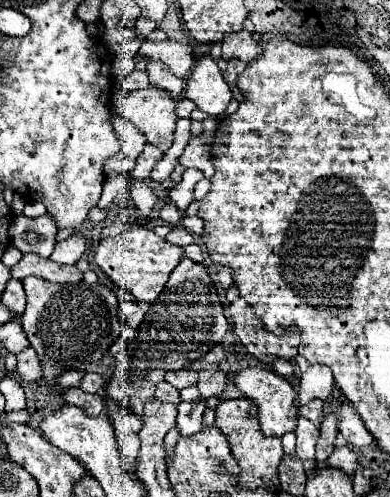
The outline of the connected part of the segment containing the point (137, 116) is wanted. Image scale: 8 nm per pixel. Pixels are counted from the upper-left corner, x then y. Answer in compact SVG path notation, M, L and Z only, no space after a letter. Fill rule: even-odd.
M147 86L131 92L127 98L119 98L119 94L112 98L123 116L127 116L135 126L139 126L139 130L145 132L149 144L155 144L163 152L171 148L179 116L175 114L177 100L167 90Z

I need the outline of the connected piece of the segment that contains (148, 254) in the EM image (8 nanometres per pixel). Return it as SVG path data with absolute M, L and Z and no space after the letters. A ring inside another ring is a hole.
M133 226L125 234L101 240L95 250L95 262L109 278L113 278L113 282L125 286L137 300L153 302L163 292L169 274L183 260L183 254L183 248L159 238L153 230L147 230L145 226Z

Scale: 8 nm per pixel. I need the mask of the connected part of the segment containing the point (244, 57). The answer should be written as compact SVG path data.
M245 28L241 32L227 34L227 38L223 38L223 60L237 58L241 62L251 62L257 56L259 56L259 46Z

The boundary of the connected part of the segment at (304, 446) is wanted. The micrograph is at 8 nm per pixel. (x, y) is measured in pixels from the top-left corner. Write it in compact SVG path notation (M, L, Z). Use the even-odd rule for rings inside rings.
M299 418L299 424L297 424L297 456L301 458L303 466L305 466L305 472L313 472L315 468L315 444L317 444L317 438L319 438L319 426L315 426L313 422L309 422L307 418Z

